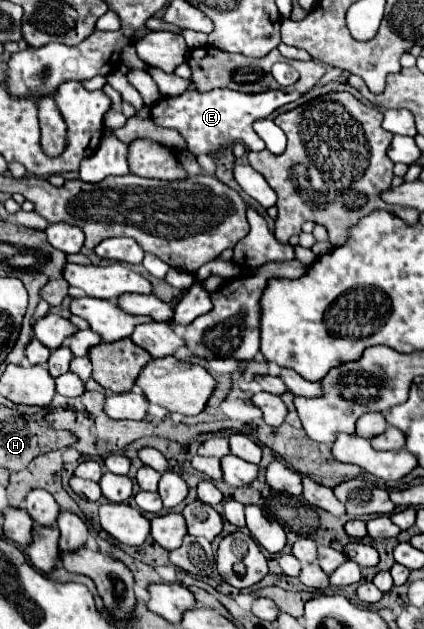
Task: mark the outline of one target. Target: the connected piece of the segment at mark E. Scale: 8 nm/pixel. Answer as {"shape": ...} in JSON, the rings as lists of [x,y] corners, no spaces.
{"shape":[[[189,89],[183,95],[177,97],[163,97],[159,99],[153,107],[151,107],[151,119],[161,125],[161,127],[171,127],[177,129],[183,139],[187,141],[187,147],[193,155],[215,155],[217,151],[221,151],[223,145],[233,143],[233,141],[241,141],[249,151],[263,151],[265,143],[259,141],[259,135],[253,131],[253,121],[257,119],[265,119],[269,117],[273,111],[277,111],[279,107],[297,101],[301,97],[301,93],[297,91],[265,91],[265,93],[257,93],[257,95],[247,95],[247,93],[239,93],[239,91],[231,91],[231,89],[213,89],[207,93]]]}

